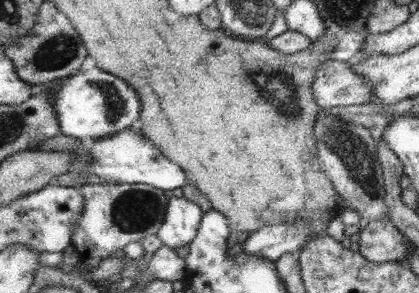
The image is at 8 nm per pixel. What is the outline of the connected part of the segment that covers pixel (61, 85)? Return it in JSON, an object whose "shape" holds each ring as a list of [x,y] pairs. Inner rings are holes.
{"shape":[[[100,67],[78,70],[75,75],[59,79],[50,85],[54,83],[58,83],[54,90],[54,109],[59,119],[61,134],[65,136],[81,141],[89,138],[101,139],[139,124],[142,102],[135,88]]]}

